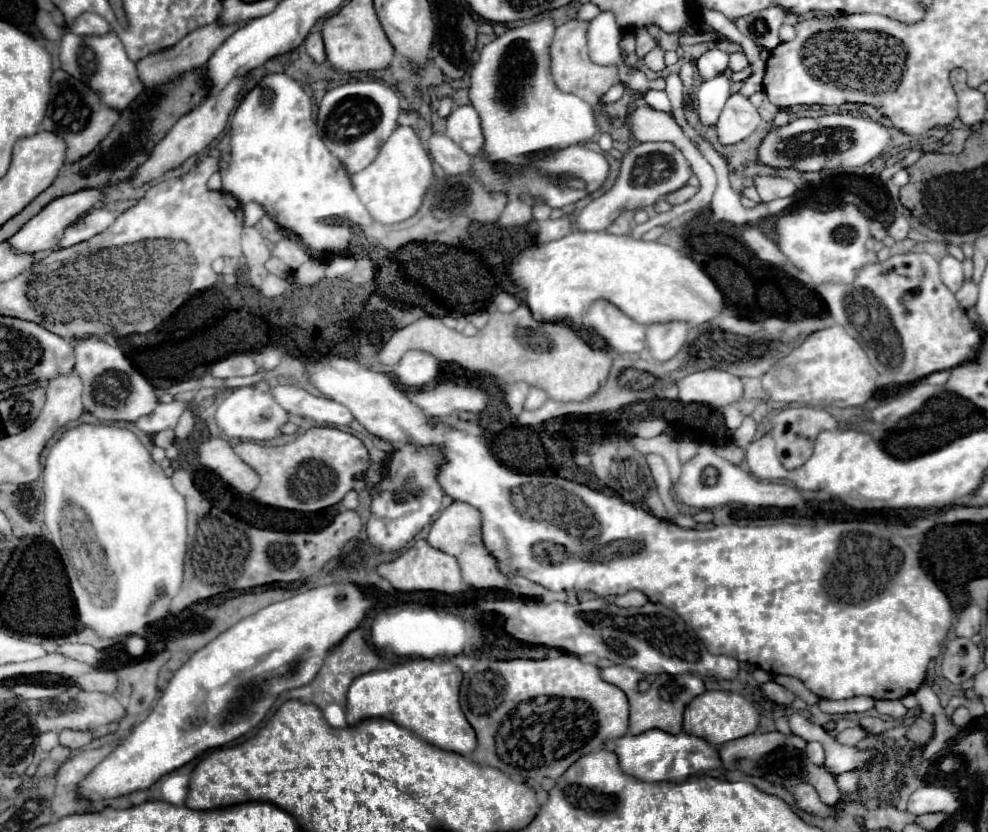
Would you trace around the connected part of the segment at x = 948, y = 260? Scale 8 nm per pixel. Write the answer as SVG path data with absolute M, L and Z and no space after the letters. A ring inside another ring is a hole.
M946 256L940 262L940 278L948 286L950 292L958 292L964 284L964 274L962 274L962 262L958 262L952 256Z

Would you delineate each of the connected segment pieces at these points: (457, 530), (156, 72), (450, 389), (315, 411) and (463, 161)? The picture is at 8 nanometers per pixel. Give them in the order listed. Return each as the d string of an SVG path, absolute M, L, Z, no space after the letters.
M452 502L446 510L440 512L440 516L434 520L430 534L428 534L428 544L436 550L442 550L450 556L454 556L462 568L462 578L470 588L508 588L516 592L516 586L510 582L510 578L498 568L496 558L488 552L482 540L482 516L476 508L466 506L464 502Z
M220 20L208 24L208 26L202 26L194 32L190 32L186 38L182 38L176 46L172 46L168 52L156 52L156 54L148 54L146 58L138 60L136 66L138 66L138 74L142 78L142 82L146 86L156 86L158 82L168 82L170 78L186 72L186 70L194 70L202 64L206 64L210 60L210 56L222 46L222 42L226 38L230 38L242 24L240 22L234 22L234 24L224 24Z
M438 384L434 390L408 392L406 396L422 406L424 414L430 418L448 418L452 412L480 412L488 402L484 390L456 384Z
M278 384L270 388L272 398L290 414L316 420L318 424L330 424L330 426L346 426L354 420L350 410L346 406L326 398L326 396L314 396L308 390L294 386L294 384Z
M432 134L428 140L428 150L432 160L448 174L448 176L462 176L472 170L474 156L466 154L458 144L450 142L444 134Z

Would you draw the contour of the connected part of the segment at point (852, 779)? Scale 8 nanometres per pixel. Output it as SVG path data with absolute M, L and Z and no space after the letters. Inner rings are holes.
M852 772L840 774L840 776L836 778L836 784L838 784L838 788L840 788L842 792L848 792L848 794L852 794L852 792L858 790L858 778L856 778L856 774L852 774Z

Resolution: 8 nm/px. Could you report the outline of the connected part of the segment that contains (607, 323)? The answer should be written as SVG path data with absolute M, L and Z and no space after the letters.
M594 302L584 326L592 326L618 354L638 354L646 348L646 328L610 306L610 302Z

